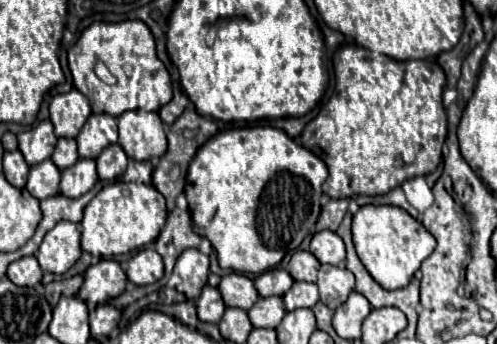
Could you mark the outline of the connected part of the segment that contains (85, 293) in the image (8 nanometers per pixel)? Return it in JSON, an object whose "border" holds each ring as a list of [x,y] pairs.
{"border":[[[101,259],[97,265],[91,265],[83,277],[85,281],[77,297],[95,305],[109,303],[111,299],[119,297],[127,285],[125,271],[113,259]]]}

